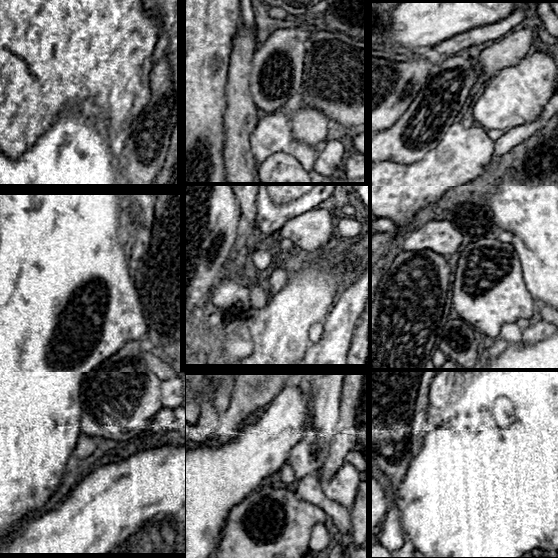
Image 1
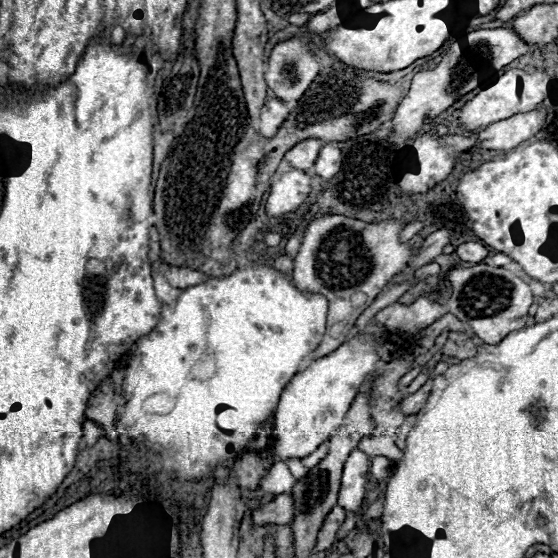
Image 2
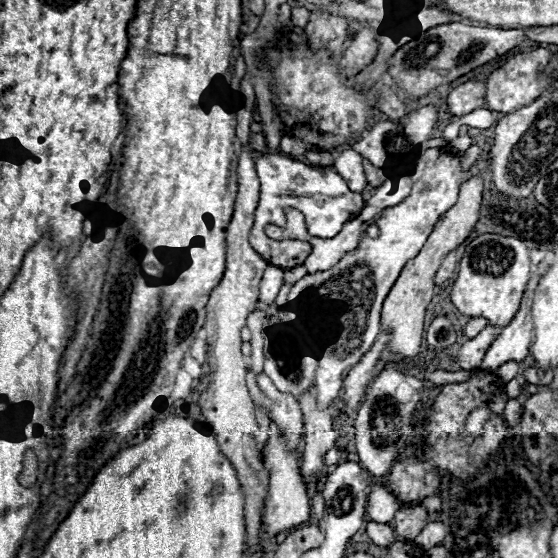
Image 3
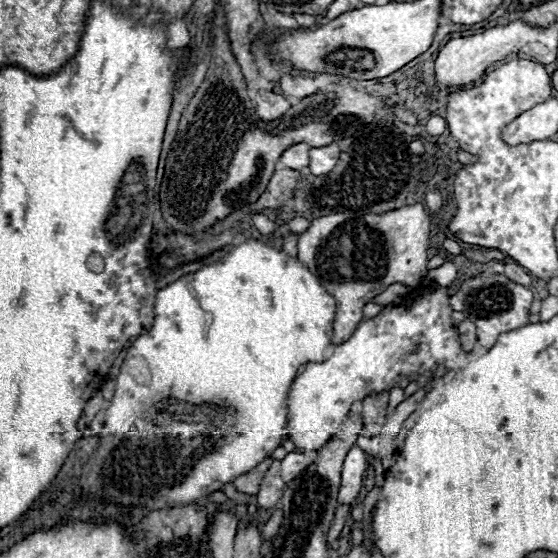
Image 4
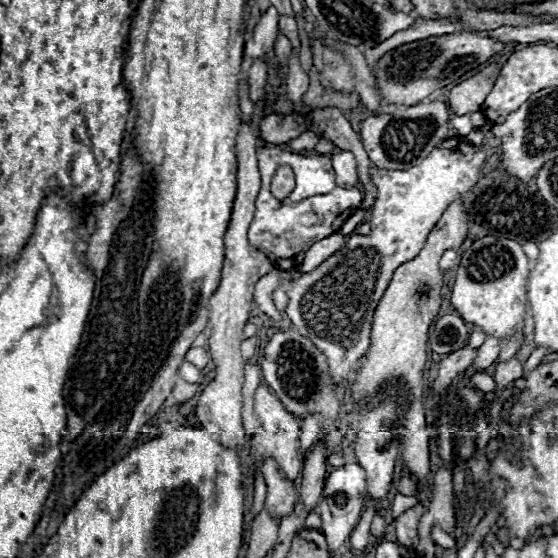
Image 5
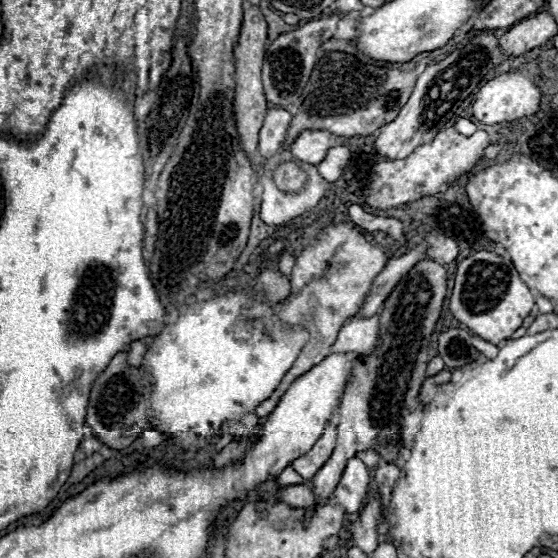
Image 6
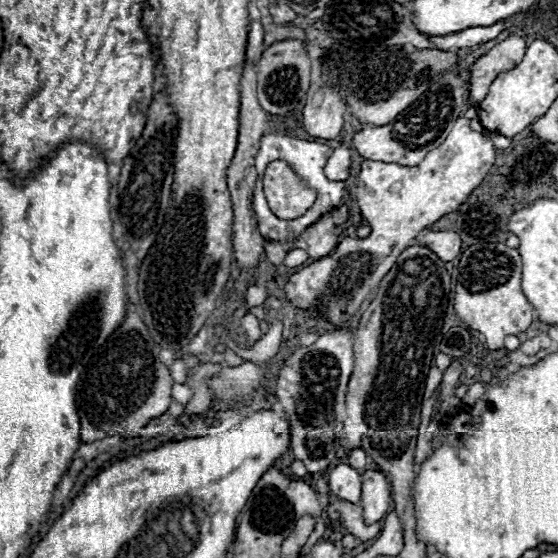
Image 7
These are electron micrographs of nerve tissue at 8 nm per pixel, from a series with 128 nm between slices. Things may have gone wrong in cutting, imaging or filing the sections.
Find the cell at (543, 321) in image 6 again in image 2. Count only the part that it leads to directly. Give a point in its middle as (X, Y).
(550, 307)

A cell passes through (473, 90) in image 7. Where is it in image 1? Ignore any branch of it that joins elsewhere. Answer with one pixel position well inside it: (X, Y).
(509, 51)

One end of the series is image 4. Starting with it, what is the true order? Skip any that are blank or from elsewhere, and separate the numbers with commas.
4, 2, 6, 1, 7, 5, 3

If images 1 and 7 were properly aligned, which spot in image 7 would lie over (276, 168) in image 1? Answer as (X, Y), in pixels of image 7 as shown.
(285, 173)

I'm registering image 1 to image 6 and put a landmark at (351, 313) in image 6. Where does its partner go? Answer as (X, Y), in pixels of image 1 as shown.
(346, 304)

